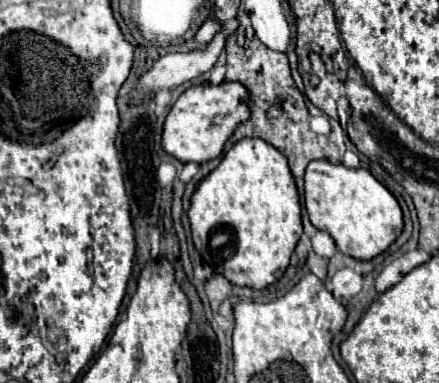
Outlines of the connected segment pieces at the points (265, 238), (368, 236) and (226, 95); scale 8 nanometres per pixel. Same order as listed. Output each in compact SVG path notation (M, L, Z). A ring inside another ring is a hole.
M244 137L236 141L232 149L222 157L220 165L196 185L190 199L188 219L194 247L216 273L222 273L228 281L240 287L268 287L282 277L294 253L294 247L302 237L300 197L286 157L264 139Z
M326 159L310 161L304 175L304 205L312 225L330 233L336 247L356 259L372 259L386 251L402 233L402 209L396 197L366 169L334 165Z
M220 83L216 87L212 85L196 85L186 89L178 101L172 105L166 121L164 121L164 129L162 129L162 149L166 155L170 155L172 159L180 161L180 163L206 163L214 157L218 157L224 149L224 143L228 141L228 137L234 133L234 129L246 121L250 115L248 109L248 91L240 85L240 83Z

